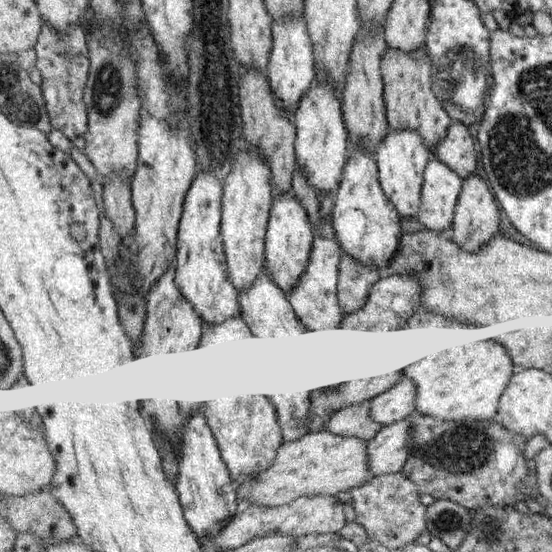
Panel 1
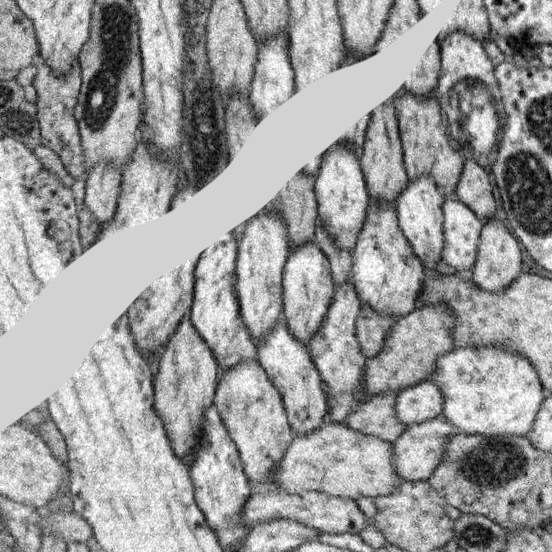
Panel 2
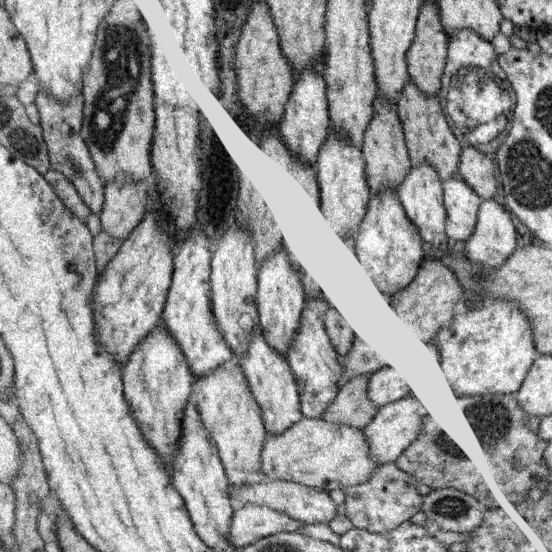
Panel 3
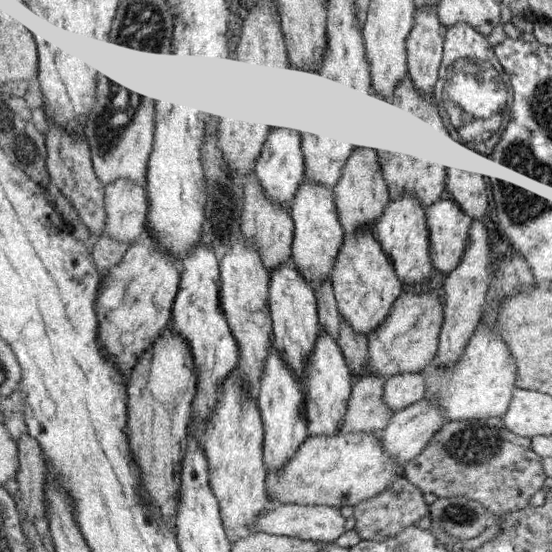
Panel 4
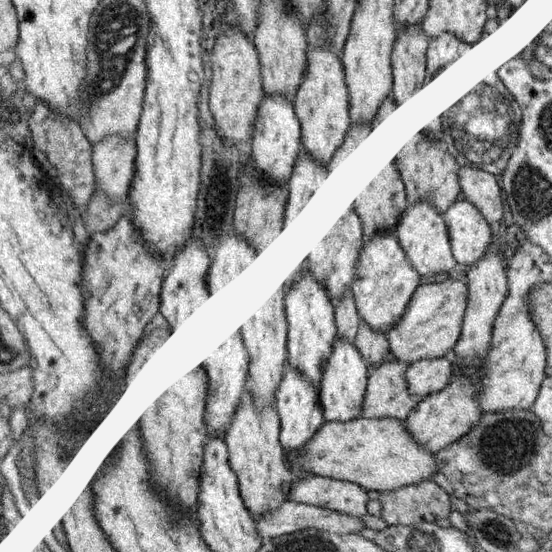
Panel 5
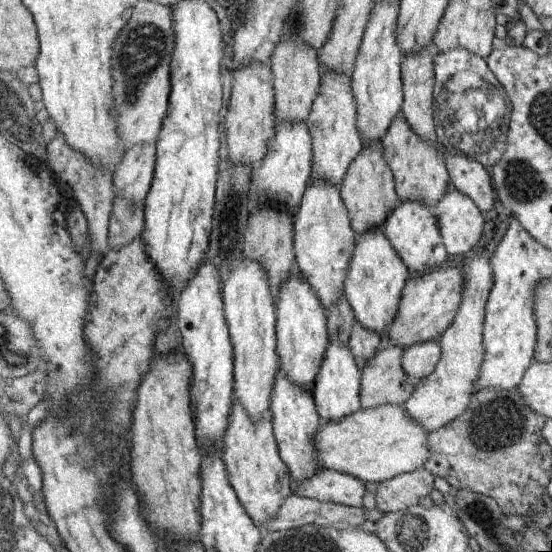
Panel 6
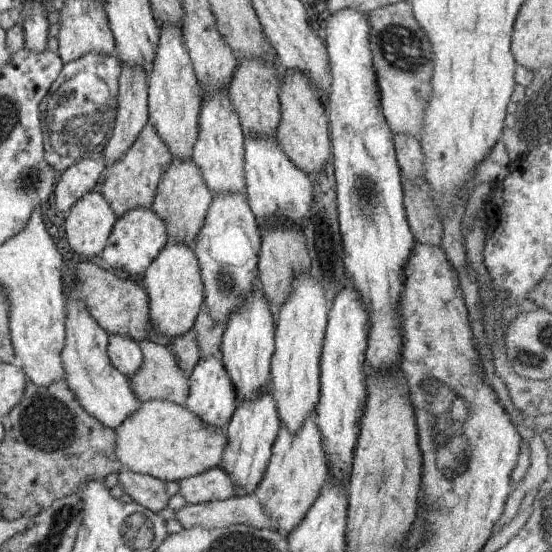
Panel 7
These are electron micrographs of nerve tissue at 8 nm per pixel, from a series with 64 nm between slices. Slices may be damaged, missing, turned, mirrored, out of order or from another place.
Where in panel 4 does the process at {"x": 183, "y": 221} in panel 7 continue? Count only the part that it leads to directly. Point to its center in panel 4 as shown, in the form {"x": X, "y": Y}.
{"x": 362, "y": 196}

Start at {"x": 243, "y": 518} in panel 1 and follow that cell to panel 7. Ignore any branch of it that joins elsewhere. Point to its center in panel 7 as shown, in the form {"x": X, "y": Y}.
{"x": 211, "y": 485}

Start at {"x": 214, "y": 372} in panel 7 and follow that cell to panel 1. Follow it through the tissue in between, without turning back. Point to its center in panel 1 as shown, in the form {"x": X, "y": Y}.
{"x": 316, "y": 301}

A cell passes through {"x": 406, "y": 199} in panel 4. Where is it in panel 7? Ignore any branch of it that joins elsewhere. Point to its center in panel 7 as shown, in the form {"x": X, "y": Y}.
{"x": 137, "y": 237}

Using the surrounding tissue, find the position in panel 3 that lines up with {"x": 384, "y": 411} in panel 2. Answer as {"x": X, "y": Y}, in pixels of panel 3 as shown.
{"x": 351, "y": 401}

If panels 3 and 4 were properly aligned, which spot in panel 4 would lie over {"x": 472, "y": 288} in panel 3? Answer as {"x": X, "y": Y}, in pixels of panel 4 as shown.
{"x": 447, "y": 324}

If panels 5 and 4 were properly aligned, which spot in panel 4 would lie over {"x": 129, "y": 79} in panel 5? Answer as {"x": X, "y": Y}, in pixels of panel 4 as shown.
{"x": 141, "y": 116}

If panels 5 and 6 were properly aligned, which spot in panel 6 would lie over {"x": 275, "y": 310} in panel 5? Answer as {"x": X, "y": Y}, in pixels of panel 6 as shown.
{"x": 262, "y": 298}

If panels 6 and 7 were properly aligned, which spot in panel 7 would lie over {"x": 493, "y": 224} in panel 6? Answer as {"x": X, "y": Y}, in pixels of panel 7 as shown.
{"x": 58, "y": 224}

